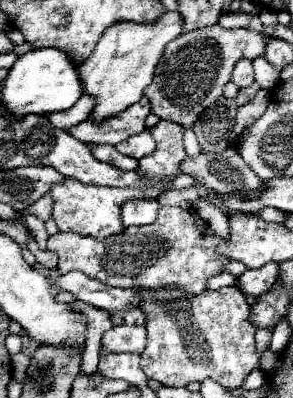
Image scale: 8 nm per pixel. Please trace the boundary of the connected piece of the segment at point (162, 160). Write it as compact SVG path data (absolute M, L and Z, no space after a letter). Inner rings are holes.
M159 120L153 128L149 128L149 132L155 138L157 148L153 154L141 158L141 172L157 180L171 180L179 174L179 164L185 158L181 126L175 122Z

